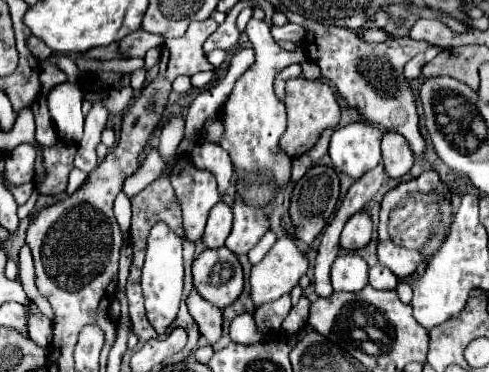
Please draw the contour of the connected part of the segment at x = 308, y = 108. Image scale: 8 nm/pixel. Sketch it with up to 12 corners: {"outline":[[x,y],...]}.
{"outline":[[286,81],[288,129],[290,157],[310,151],[336,127],[336,93],[322,81]]}

